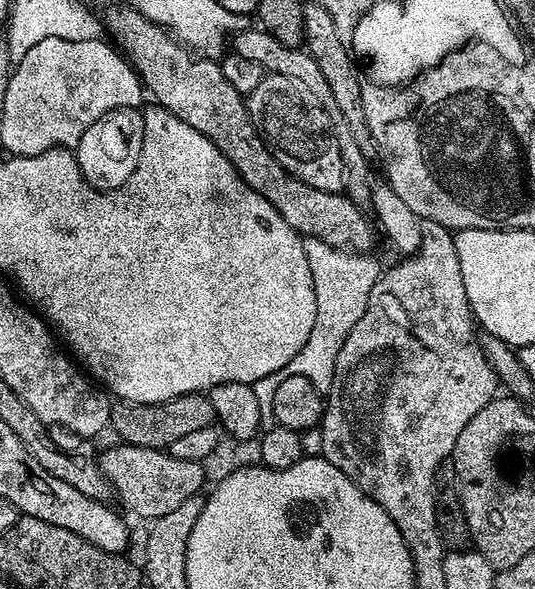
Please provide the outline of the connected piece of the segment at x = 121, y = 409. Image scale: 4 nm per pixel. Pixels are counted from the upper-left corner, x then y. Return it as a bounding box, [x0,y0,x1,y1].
[110,394,216,449]

